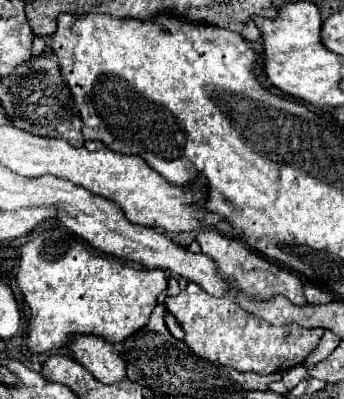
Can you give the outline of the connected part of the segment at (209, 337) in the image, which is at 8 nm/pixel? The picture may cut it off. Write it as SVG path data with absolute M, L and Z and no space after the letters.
M189 282L177 296L169 296L165 300L165 308L185 330L185 344L191 348L191 352L195 352L195 356L235 368L239 372L285 372L301 364L323 336L323 328L303 328L299 324L271 326L265 320L243 312L233 298L213 298L195 282Z

